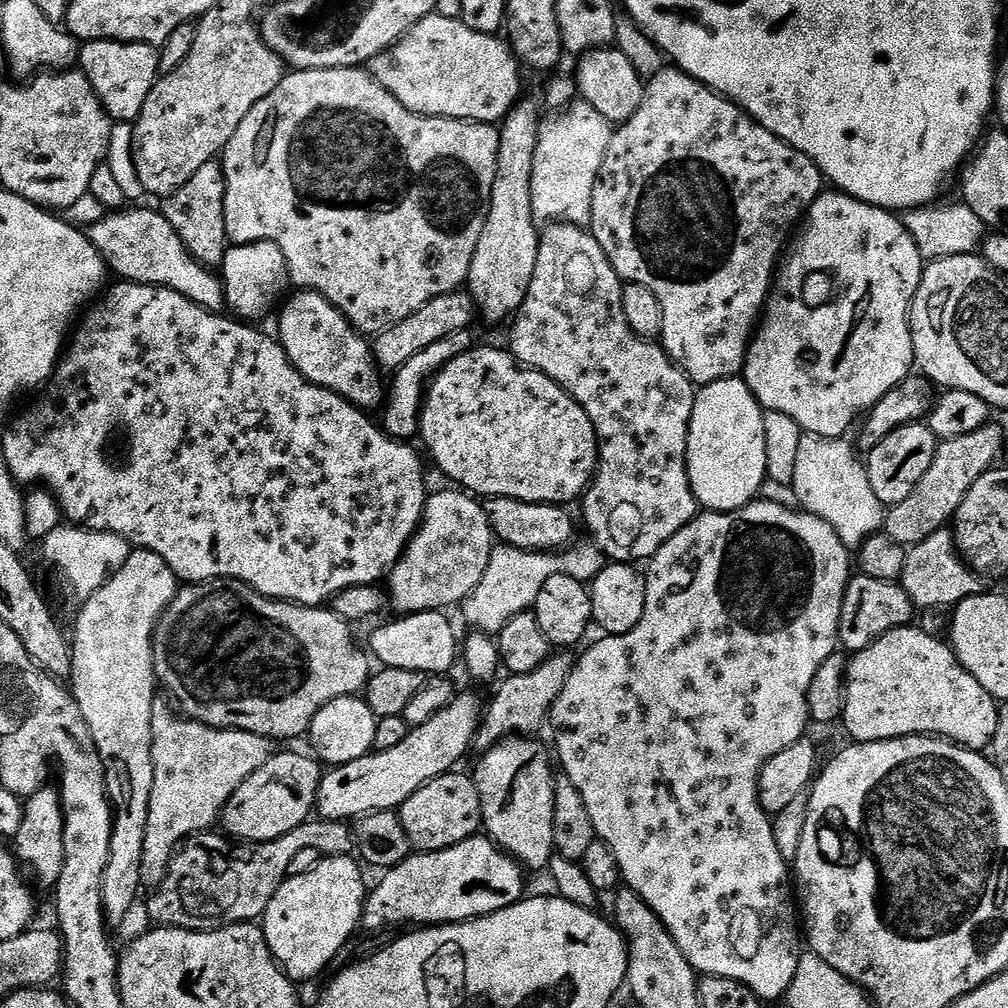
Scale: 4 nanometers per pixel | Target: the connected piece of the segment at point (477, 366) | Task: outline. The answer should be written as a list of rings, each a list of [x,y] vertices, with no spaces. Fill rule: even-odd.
[[[473,347],[471,352],[454,358],[444,366],[437,376],[433,376],[424,399],[424,409],[420,412],[419,439],[424,439],[430,455],[436,459],[440,472],[453,480],[457,489],[463,490],[476,498],[491,498],[494,496],[505,496],[521,500],[527,504],[558,504],[568,506],[571,500],[579,501],[584,493],[588,491],[588,485],[592,483],[592,477],[596,475],[596,466],[600,463],[600,440],[594,430],[594,422],[590,422],[590,414],[578,406],[576,399],[571,396],[560,384],[546,374],[533,372],[532,369],[517,364],[511,351],[500,348]]]

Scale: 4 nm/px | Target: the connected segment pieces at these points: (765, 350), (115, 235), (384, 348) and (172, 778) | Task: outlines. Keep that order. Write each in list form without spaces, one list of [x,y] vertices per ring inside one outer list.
[[[839,190],[821,191],[799,232],[796,245],[795,240],[791,245],[792,253],[791,248],[787,253],[788,261],[786,256],[775,277],[762,323],[748,345],[742,379],[765,413],[778,411],[792,418],[809,436],[843,437],[860,415],[861,419],[913,371],[912,299],[926,261],[897,213],[875,208]]]
[[[132,206],[101,217],[98,223],[85,227],[88,241],[95,246],[105,263],[129,284],[153,284],[155,288],[169,288],[217,314],[225,311],[224,281],[188,253],[182,238],[166,222],[163,211]]]
[[[457,290],[447,292],[422,306],[422,310],[414,310],[410,318],[390,326],[379,336],[375,337],[372,344],[372,355],[376,358],[376,363],[385,373],[395,373],[397,368],[401,368],[414,354],[426,350],[434,342],[442,342],[442,338],[450,338],[450,334],[458,334],[458,330],[472,328],[477,319],[476,304],[472,300],[472,293],[467,290]]]
[[[153,707],[152,757],[154,790],[150,790],[150,814],[146,814],[146,842],[142,846],[142,885],[155,890],[166,878],[172,857],[189,836],[207,832],[221,819],[228,799],[274,752],[273,741],[253,732],[233,732],[231,728],[211,728],[185,720],[171,707]]]

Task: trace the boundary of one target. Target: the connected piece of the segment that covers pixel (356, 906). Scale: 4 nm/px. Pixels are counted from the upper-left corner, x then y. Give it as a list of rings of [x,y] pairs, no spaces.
[[[325,856],[318,862],[318,866],[314,866],[314,870],[289,876],[282,882],[282,886],[278,886],[274,898],[270,898],[270,906],[266,906],[262,917],[264,937],[270,946],[272,957],[293,982],[314,979],[324,967],[327,969],[331,965],[343,944],[356,936],[356,928],[358,932],[362,924],[366,899],[364,876],[359,867],[361,865],[352,856]]]

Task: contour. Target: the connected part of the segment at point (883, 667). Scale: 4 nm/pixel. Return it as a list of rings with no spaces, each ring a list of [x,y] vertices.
[[[916,627],[890,630],[847,661],[842,725],[858,744],[897,740],[903,736],[934,736],[951,740],[971,752],[983,753],[998,730],[998,702],[982,690],[974,674],[961,666],[956,653],[945,641],[943,644],[938,637]]]

